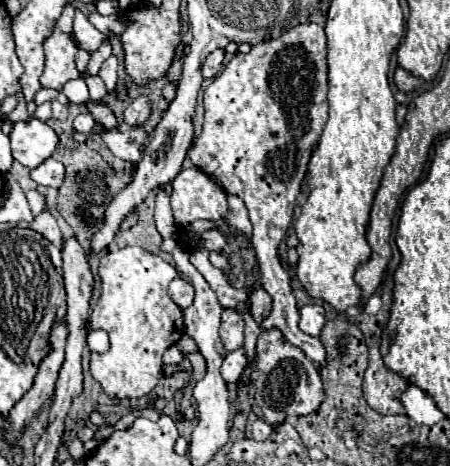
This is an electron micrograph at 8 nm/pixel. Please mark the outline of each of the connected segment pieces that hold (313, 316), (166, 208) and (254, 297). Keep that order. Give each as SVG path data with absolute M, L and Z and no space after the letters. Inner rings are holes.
M313 303L313 305L301 307L299 313L301 313L301 319L299 319L301 331L305 331L307 335L313 335L313 337L319 337L321 327L325 325L325 311L323 311L323 307Z
M159 189L155 197L155 225L161 237L177 237L177 225L169 205L169 193L165 189Z
M253 289L245 301L249 307L251 317L255 317L257 323L263 323L265 317L269 317L272 310L272 298L264 289Z

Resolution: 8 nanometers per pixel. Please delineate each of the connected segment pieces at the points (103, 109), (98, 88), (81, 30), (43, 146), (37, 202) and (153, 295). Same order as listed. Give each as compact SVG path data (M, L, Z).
M85 103L85 105L87 105L87 109L89 109L89 113L91 113L105 129L117 125L115 115L111 113L111 109L109 109L105 103Z
M99 75L87 77L85 83L87 83L87 87L89 87L89 101L91 101L91 99L105 99L107 89L105 89L105 83L103 83L103 79L101 79Z
M77 11L77 25L73 27L73 31L75 31L75 39L77 39L79 49L85 49L85 51L89 51L89 53L99 51L99 47L107 41L107 37L101 35L101 31L97 31L97 29L89 23L87 15L81 13L81 11Z
M35 117L29 121L15 123L9 133L9 139L11 139L13 159L29 169L35 169L47 157L51 157L51 153L59 143L55 131L47 123Z
M27 191L27 199L29 199L29 205L31 205L31 211L33 213L39 213L45 209L45 199L41 193L37 191Z
M125 247L103 255L99 263L99 277L101 297L91 309L89 329L105 331L111 345L105 353L91 353L91 369L97 369L97 381L107 381L109 397L119 401L139 399L149 395L159 383L163 377L163 363L181 363L183 357L175 347L185 329L181 309L193 303L195 290L190 282L177 277L177 269L173 265L139 247Z

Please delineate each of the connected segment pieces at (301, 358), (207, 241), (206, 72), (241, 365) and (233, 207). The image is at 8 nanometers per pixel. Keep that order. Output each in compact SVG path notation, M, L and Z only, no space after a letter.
M277 329L265 331L257 339L257 365L251 373L249 403L257 417L269 425L279 425L287 417L313 413L323 401L319 367L297 347L287 343Z
M209 230L202 233L200 243L209 252L220 252L225 246L226 240L218 230Z
M217 49L213 51L211 55L207 55L203 67L201 67L201 73L203 73L203 79L213 79L223 67L223 51Z
M241 347L237 351L227 353L227 357L223 361L223 367L221 367L221 375L227 383L235 383L235 381L239 381L245 367L247 367L247 355L245 355L245 349Z
M227 195L227 201L229 201L229 215L225 217L225 223L231 229L241 231L243 235L251 235L251 223L249 223L249 213L245 203L235 195Z

